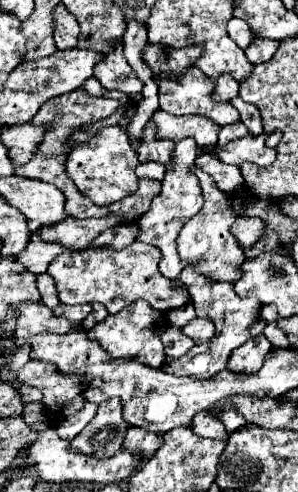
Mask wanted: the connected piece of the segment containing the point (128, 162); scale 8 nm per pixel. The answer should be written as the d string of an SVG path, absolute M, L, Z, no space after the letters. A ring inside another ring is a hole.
M110 126L94 136L94 142L76 146L66 160L66 172L86 198L98 206L108 206L120 198L134 194L138 190L138 178L134 174L138 166L136 150L130 146L128 134L120 126Z

